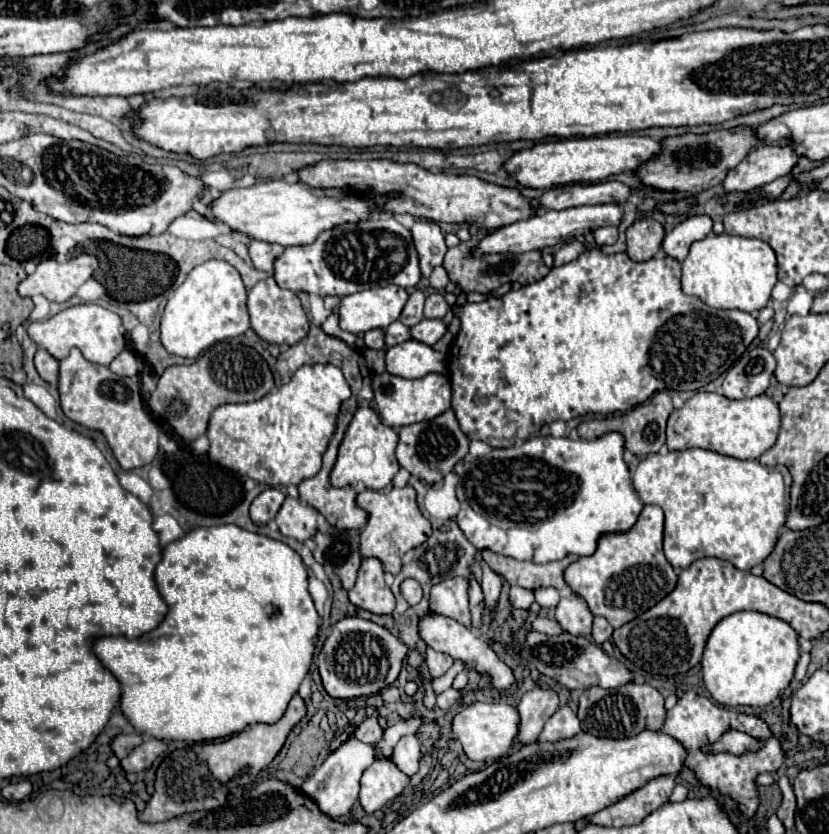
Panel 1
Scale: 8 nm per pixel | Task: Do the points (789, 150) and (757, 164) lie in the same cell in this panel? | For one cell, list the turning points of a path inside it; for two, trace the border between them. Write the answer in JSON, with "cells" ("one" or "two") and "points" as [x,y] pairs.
{"cells":"one","points":[[773,159]]}

